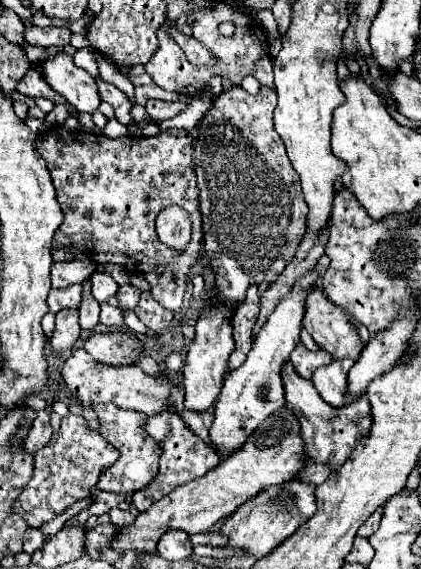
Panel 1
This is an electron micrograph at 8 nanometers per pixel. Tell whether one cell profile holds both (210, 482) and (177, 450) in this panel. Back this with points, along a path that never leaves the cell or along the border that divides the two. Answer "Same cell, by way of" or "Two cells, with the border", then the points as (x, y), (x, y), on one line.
Two cells, with the border (154, 504), (154, 502), (164, 498), (166, 494), (170, 494), (178, 486), (204, 476), (206, 472), (215, 468), (221, 462), (221, 459)

